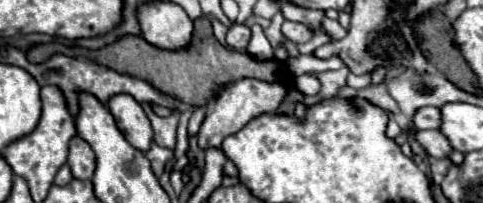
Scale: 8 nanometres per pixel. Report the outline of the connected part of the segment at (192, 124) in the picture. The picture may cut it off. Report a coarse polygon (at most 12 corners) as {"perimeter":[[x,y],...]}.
{"perimeter":[[207,105],[193,111],[189,119],[189,135],[199,131],[205,119]]}

